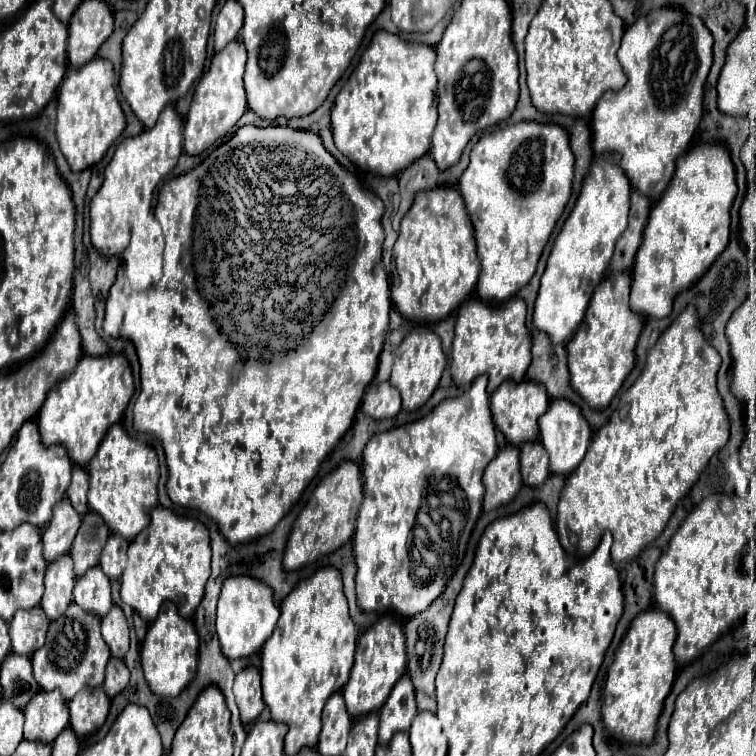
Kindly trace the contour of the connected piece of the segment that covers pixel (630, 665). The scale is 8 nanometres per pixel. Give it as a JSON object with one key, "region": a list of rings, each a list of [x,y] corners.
{"region":[[[646,610],[632,620],[608,668],[602,690],[602,722],[614,738],[626,742],[652,742],[664,698],[676,678],[672,642],[676,642],[676,628],[664,610]]]}

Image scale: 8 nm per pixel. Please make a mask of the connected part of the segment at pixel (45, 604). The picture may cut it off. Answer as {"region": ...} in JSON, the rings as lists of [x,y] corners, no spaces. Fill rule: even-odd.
{"region":[[[62,554],[60,558],[48,564],[42,596],[42,610],[48,614],[48,620],[60,618],[60,614],[64,614],[64,610],[70,606],[74,582],[76,574],[70,554]]]}

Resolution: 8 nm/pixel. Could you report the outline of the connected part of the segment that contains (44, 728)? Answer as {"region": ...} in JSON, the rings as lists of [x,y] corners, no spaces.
{"region":[[[58,690],[38,692],[24,708],[24,738],[50,744],[68,726],[68,706]]]}

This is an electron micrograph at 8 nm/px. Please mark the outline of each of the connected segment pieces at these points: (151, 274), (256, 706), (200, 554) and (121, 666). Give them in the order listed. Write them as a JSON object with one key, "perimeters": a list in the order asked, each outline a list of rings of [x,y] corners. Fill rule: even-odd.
{"perimeters":[[[[168,104],[154,128],[144,130],[134,138],[126,138],[118,146],[104,172],[104,184],[90,202],[92,244],[108,256],[120,256],[128,264],[130,282],[138,288],[154,284],[154,278],[160,276],[164,236],[152,214],[152,198],[156,186],[164,180],[166,174],[172,172],[180,154],[182,118],[174,106]],[[126,220],[130,220],[130,224],[126,224]]],[[[246,666],[234,680],[234,696],[240,708],[240,720],[250,724],[258,718],[264,708],[262,700],[262,684],[260,684],[260,670],[254,666]]],[[[156,506],[150,524],[128,546],[128,564],[120,578],[122,600],[130,604],[146,622],[152,622],[164,600],[176,602],[184,618],[192,618],[210,576],[210,536],[200,520],[176,516],[172,510]]],[[[110,658],[108,666],[106,666],[106,678],[102,684],[108,698],[114,698],[116,694],[120,694],[126,688],[128,678],[130,678],[130,672],[128,672],[126,664],[120,658]]]]}

